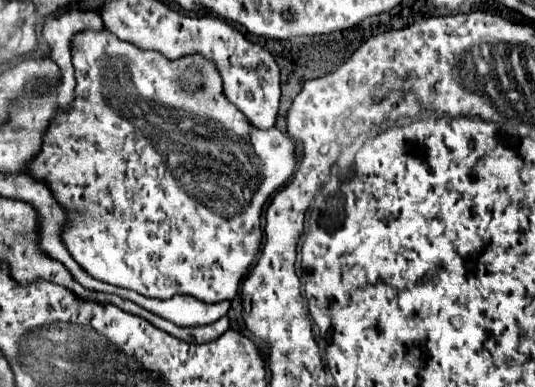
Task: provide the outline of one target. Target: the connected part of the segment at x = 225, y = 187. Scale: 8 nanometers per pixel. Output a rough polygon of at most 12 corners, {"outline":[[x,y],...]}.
{"outline":[[72,38],[24,174],[96,280],[232,300],[296,144],[208,58]]}

